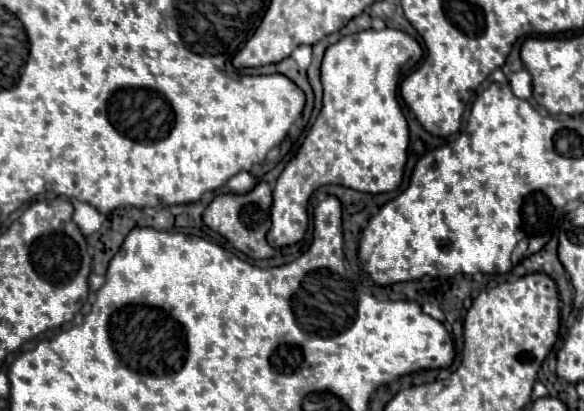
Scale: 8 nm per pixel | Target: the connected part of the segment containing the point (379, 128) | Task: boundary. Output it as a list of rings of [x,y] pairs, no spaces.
[[[388,27],[382,31],[366,29],[346,35],[326,49],[320,73],[324,87],[322,109],[314,125],[310,127],[306,139],[302,141],[298,153],[286,163],[272,191],[272,207],[270,207],[272,227],[266,235],[270,245],[272,243],[276,247],[294,245],[304,237],[304,231],[308,227],[306,203],[310,195],[322,185],[336,183],[362,193],[386,193],[394,191],[400,185],[408,151],[408,123],[400,111],[396,99],[396,87],[406,71],[404,63],[418,63],[420,59],[422,59],[422,47],[418,45],[418,41],[404,31]]]

